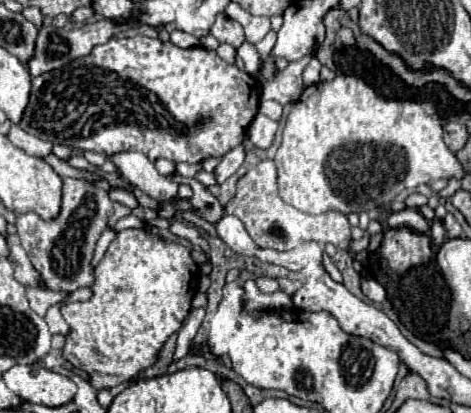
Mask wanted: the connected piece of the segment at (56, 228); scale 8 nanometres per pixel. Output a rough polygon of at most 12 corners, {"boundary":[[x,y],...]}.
{"boundary":[[64,179],[54,221],[16,229],[48,289],[92,287],[90,259],[108,227],[108,193]]}

